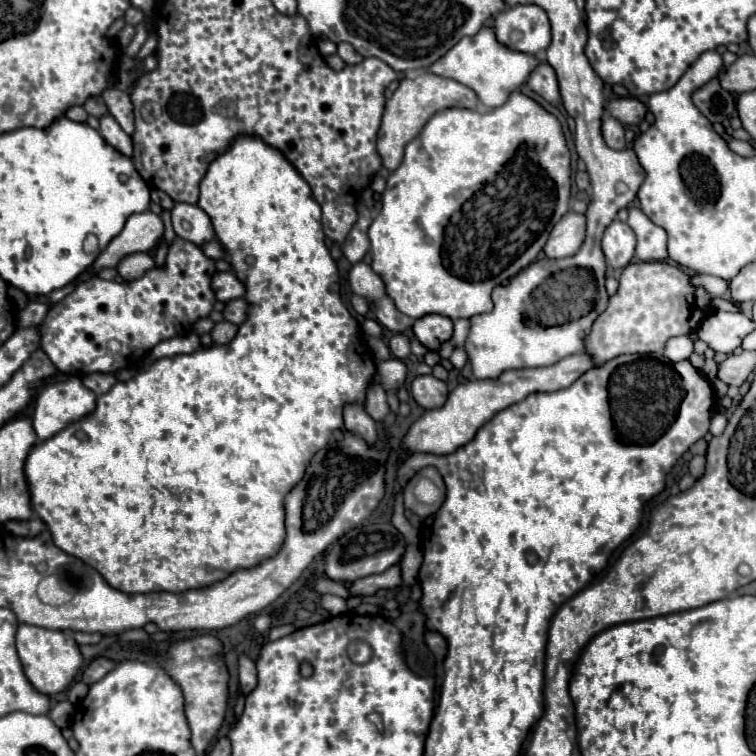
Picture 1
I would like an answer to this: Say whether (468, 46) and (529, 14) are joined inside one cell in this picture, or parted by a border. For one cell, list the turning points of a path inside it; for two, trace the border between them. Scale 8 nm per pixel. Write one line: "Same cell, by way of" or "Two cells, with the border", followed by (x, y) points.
Two cells, with the border (490, 24), (495, 30), (497, 41), (501, 45), (508, 47), (511, 51), (520, 51), (521, 53), (527, 53), (527, 55), (540, 57)

